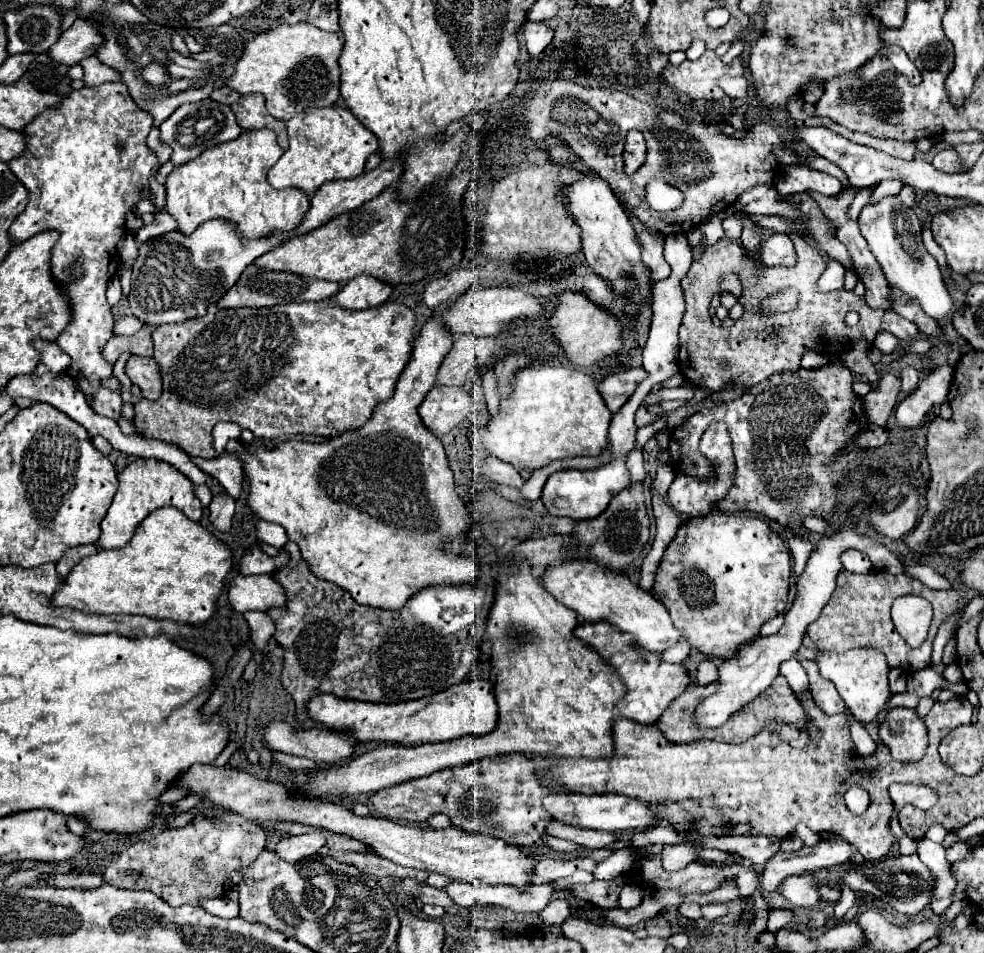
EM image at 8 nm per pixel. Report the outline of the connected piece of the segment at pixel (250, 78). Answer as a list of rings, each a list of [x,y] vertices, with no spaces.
[[[312,24],[278,26],[270,32],[258,34],[244,44],[242,56],[234,66],[234,74],[224,80],[224,86],[246,96],[262,94],[270,116],[286,122],[298,112],[314,106],[334,106],[340,98],[340,74],[336,74],[336,60],[342,50],[338,34],[326,34]]]

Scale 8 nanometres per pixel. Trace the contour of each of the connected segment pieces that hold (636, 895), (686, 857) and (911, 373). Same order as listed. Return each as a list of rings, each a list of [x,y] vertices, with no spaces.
[[[625,884],[620,892],[620,908],[636,908],[645,896],[644,888],[637,884]]]
[[[676,844],[676,846],[664,846],[660,860],[662,860],[662,868],[672,872],[672,870],[682,870],[686,864],[690,864],[692,860],[696,860],[696,846],[694,844]]]
[[[908,366],[902,370],[900,380],[902,392],[910,394],[910,392],[914,392],[914,388],[919,385],[919,371],[913,366]]]

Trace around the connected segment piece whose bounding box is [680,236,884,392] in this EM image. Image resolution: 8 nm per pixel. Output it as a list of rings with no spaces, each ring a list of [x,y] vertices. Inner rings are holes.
[[[722,238],[716,244],[708,246],[702,258],[692,262],[688,274],[682,278],[686,312],[680,326],[680,370],[690,380],[690,384],[700,388],[702,382],[702,386],[718,392],[730,378],[734,378],[734,386],[750,388],[774,372],[796,372],[806,350],[840,352],[842,346],[852,344],[860,336],[864,336],[870,344],[874,342],[884,310],[868,308],[866,300],[854,292],[822,292],[818,288],[818,278],[824,270],[824,256],[814,246],[806,244],[804,238],[792,238],[798,252],[798,262],[792,268],[774,266],[764,268],[764,272],[756,272],[756,268],[752,268],[752,260],[748,260],[744,254],[744,248],[728,238]],[[730,272],[736,272],[742,280],[744,316],[730,328],[714,326],[709,314],[710,303],[713,296],[719,293],[726,274]],[[784,288],[796,288],[800,292],[800,304],[796,310],[774,316],[766,316],[756,310],[762,298],[778,294]],[[850,310],[856,310],[860,314],[860,322],[854,328],[844,324],[844,316]]]

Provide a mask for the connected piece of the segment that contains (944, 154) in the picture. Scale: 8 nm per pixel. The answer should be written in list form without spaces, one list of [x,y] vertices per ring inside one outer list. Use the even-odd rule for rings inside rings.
[[[944,148],[942,152],[938,152],[934,156],[932,164],[934,164],[934,168],[948,172],[948,174],[954,174],[960,170],[960,158],[958,158],[958,152],[954,148]]]

